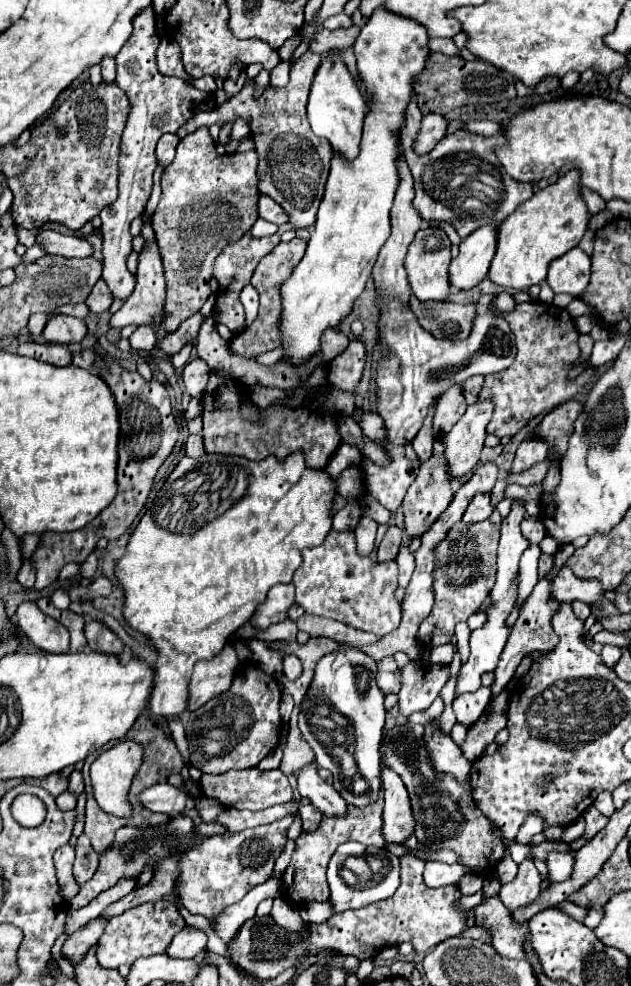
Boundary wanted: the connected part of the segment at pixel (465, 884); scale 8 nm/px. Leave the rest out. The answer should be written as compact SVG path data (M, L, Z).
M469 873L469 875L465 875L465 877L459 881L459 891L461 891L463 895L473 895L473 893L477 893L481 887L483 887L483 879L481 879L479 875L475 875L475 873Z

